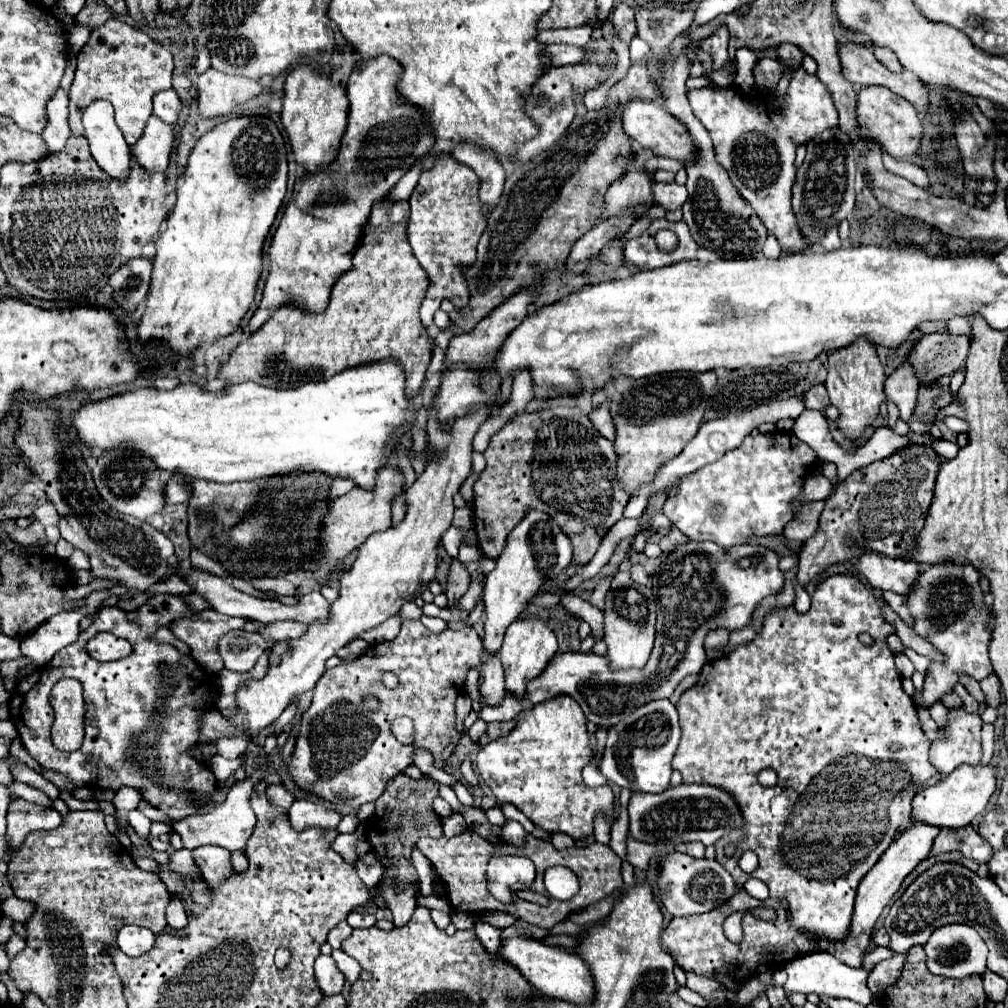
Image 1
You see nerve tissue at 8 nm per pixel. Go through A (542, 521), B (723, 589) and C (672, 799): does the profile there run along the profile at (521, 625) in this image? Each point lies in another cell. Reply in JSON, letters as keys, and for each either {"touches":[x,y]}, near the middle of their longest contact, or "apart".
{"A":{"touches":[504,632]},"B":{"touches":[537,674]},"C":"apart"}

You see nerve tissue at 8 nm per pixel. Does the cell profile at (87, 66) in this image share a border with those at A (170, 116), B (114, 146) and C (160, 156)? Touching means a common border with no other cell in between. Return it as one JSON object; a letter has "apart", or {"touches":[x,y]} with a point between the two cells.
{"A":{"touches":[154,95]},"B":{"touches":[113,117]},"C":{"touches":[142,131]}}

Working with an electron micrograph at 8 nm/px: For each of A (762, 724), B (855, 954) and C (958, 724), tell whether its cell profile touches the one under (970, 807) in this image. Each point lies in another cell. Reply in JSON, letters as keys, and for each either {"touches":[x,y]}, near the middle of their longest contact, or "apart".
{"A":{"touches":[911,807]},"B":{"touches":[927,823]},"C":{"touches":[961,764]}}

